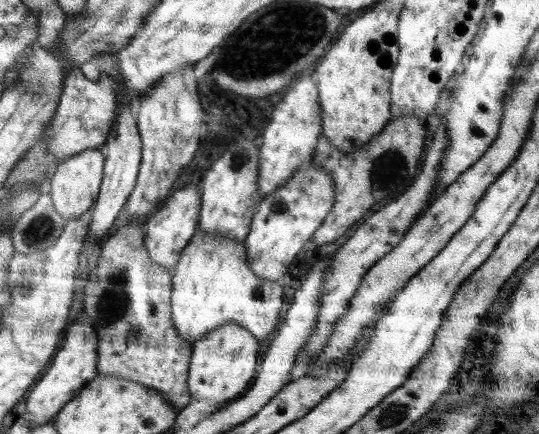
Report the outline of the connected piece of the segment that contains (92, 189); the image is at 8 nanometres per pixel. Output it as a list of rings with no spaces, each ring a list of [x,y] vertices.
[[[90,148],[83,150],[72,158],[60,162],[51,175],[46,190],[50,192],[54,208],[65,221],[82,216],[90,206],[94,206],[99,195],[101,182],[104,178],[103,168],[105,156],[100,149]]]

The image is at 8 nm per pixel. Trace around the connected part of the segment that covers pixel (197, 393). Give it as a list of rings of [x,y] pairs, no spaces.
[[[236,322],[222,324],[220,328],[198,338],[192,346],[188,371],[191,402],[206,402],[208,406],[216,406],[218,410],[242,396],[250,380],[257,375],[258,348],[258,340]]]

